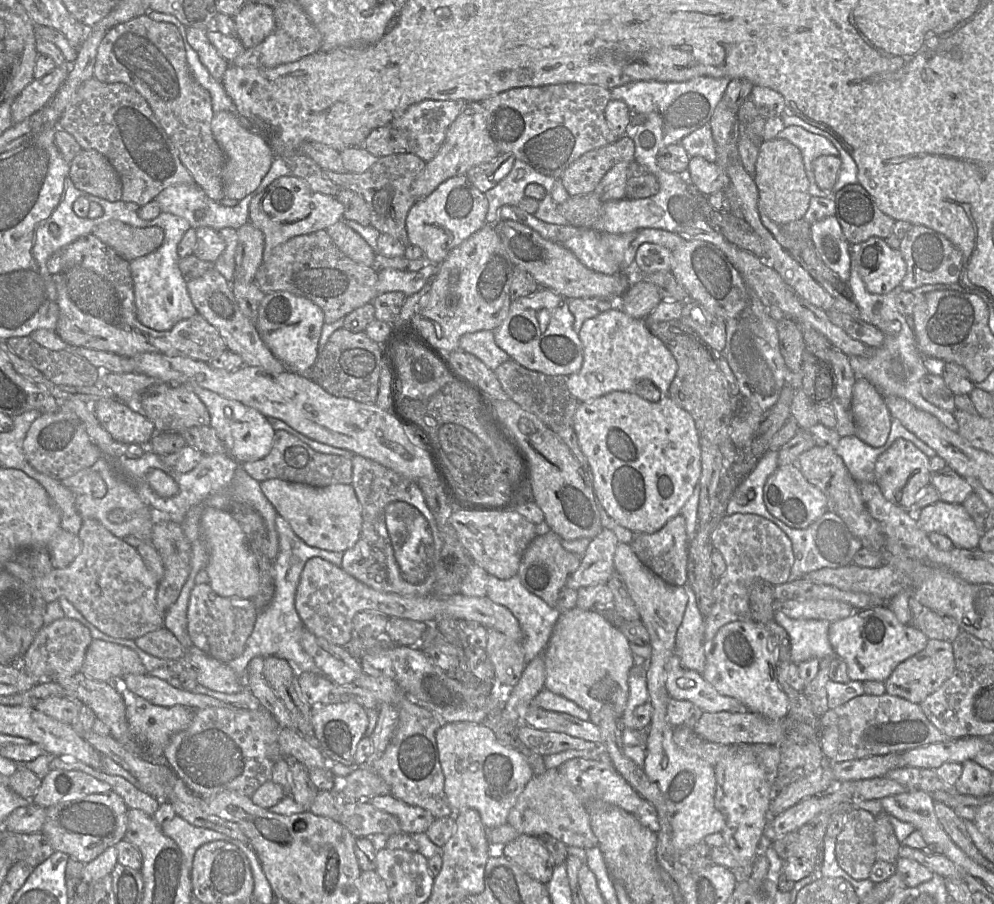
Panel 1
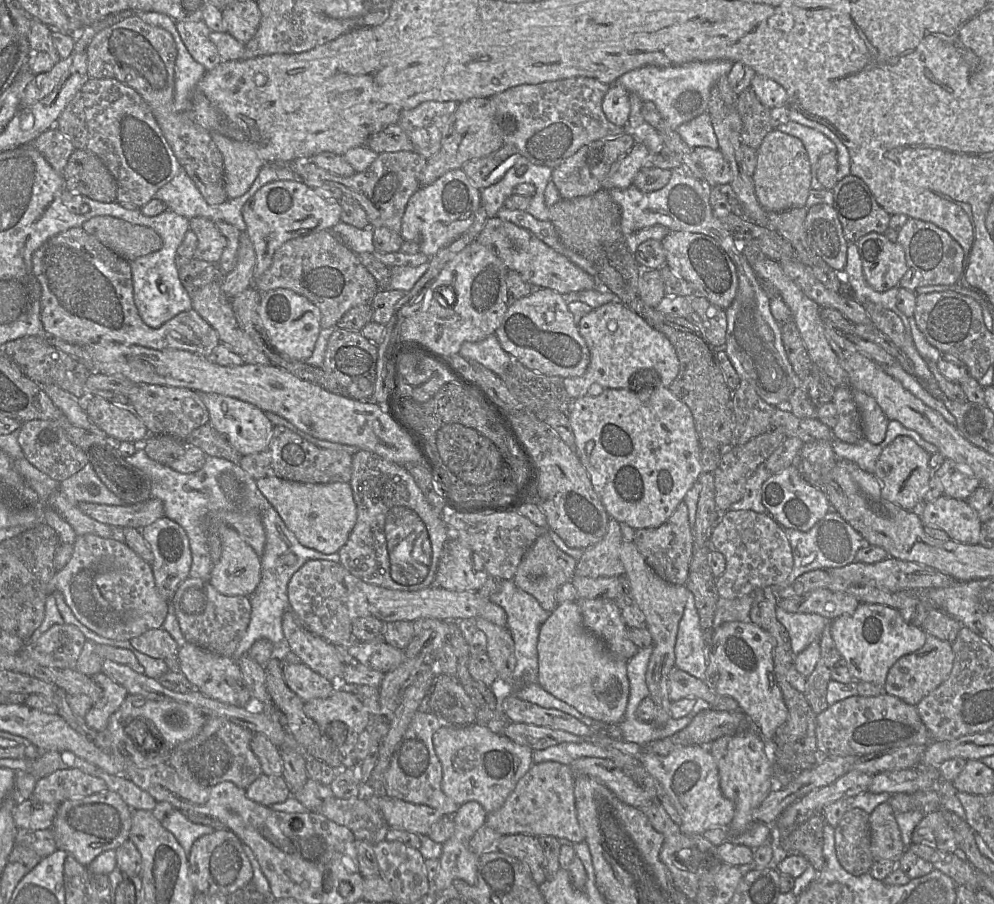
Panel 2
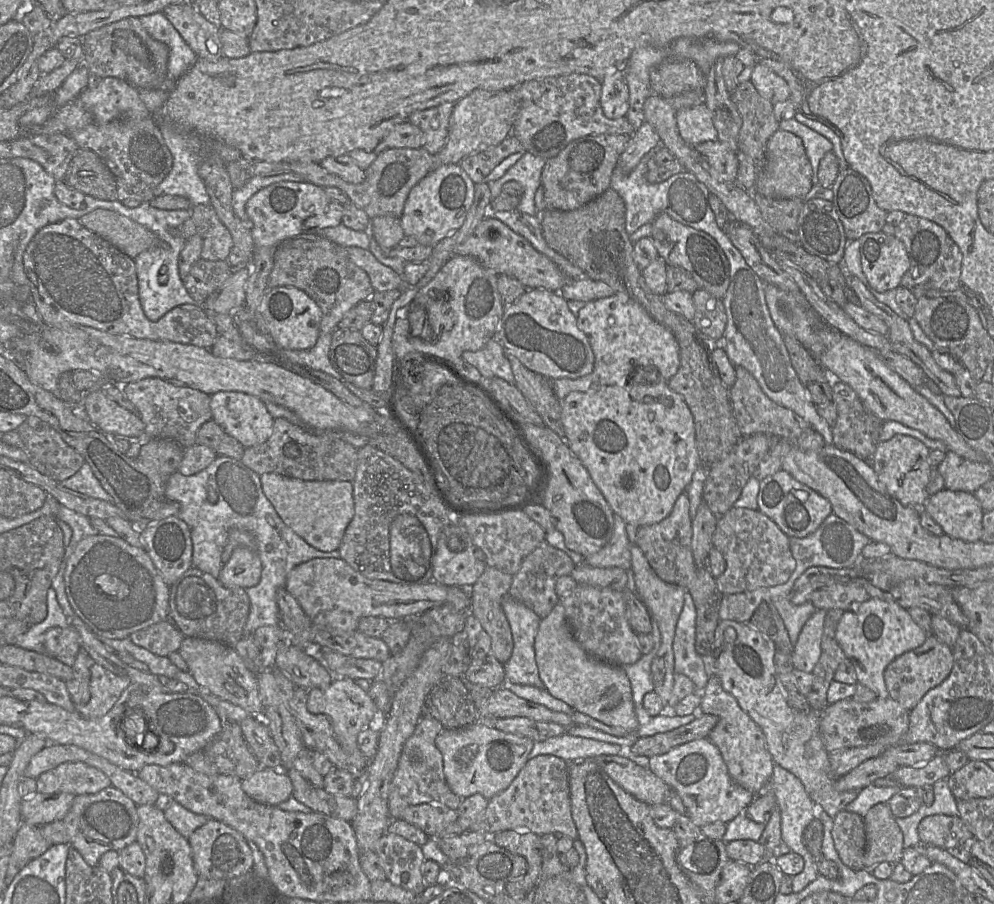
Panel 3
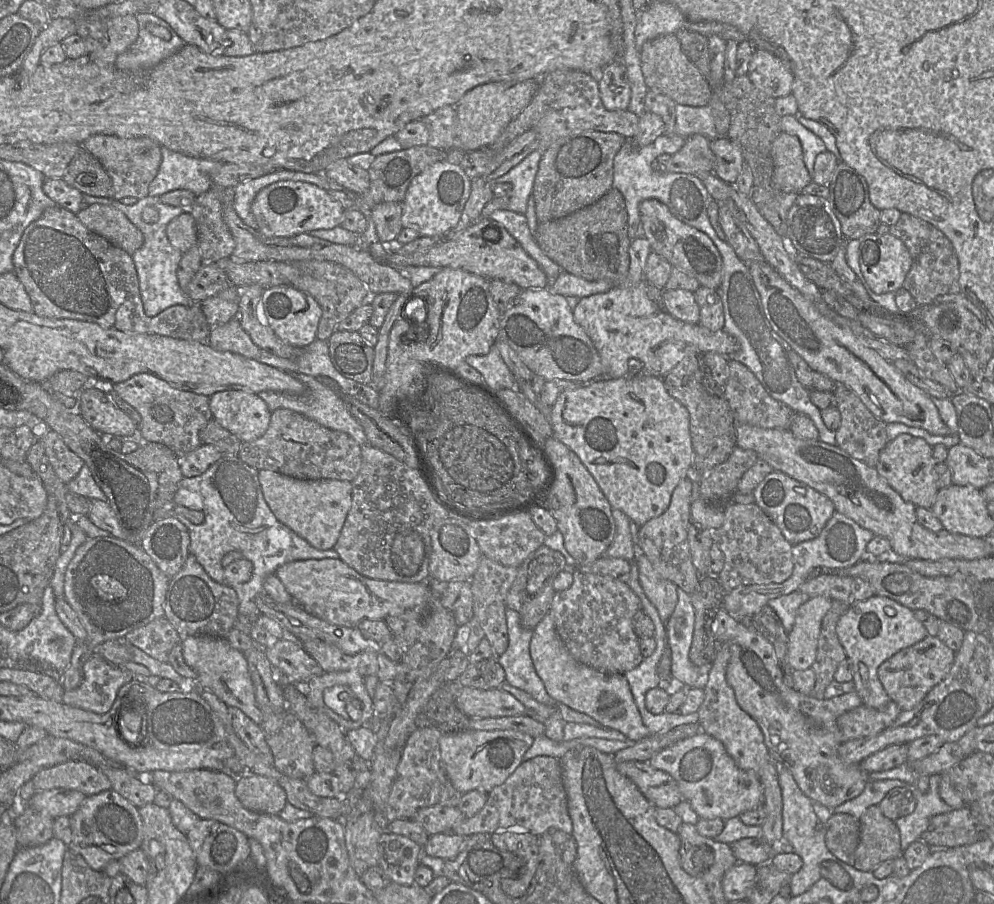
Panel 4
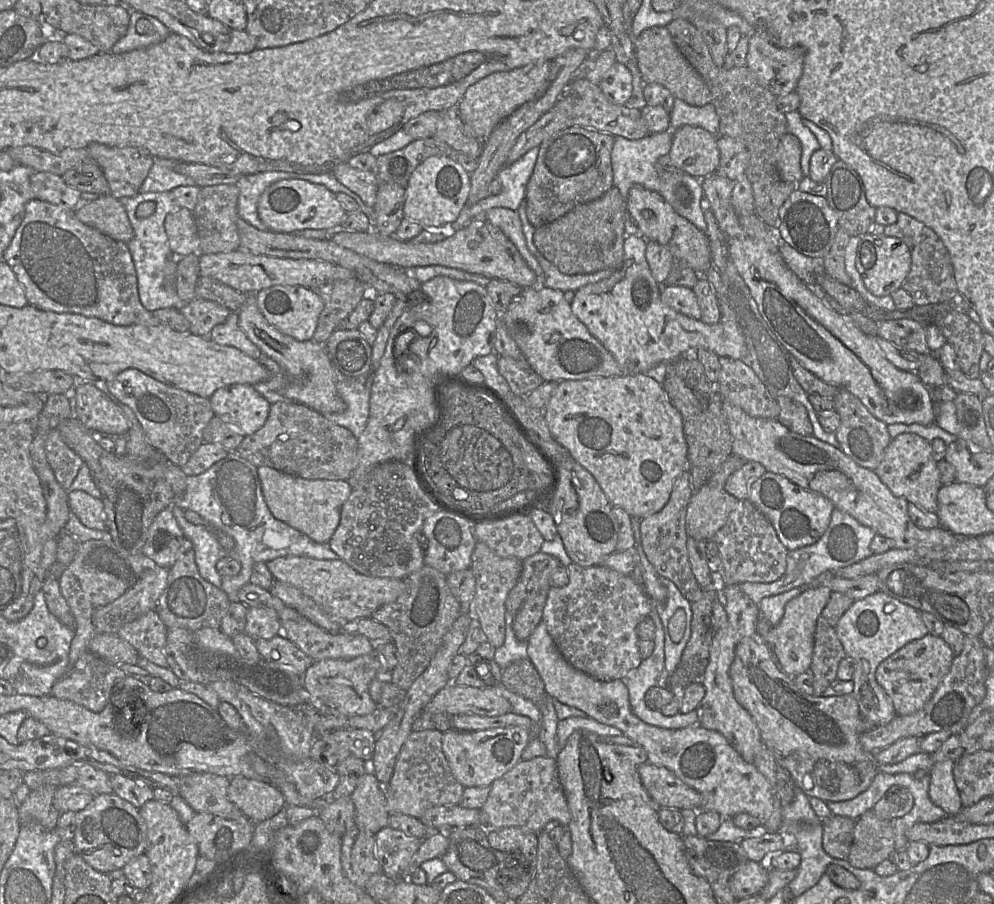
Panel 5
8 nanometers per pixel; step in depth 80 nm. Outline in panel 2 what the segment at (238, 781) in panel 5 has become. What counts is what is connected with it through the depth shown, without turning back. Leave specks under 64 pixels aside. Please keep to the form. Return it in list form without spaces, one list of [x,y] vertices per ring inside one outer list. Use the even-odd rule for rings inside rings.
[[[263,773],[245,791],[250,800],[267,807],[284,802],[292,796],[283,776]]]

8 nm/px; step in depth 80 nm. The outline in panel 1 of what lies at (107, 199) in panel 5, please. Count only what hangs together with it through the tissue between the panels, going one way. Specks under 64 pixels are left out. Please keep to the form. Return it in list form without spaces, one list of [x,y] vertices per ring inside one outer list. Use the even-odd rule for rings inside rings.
[[[119,220],[102,222],[93,229],[91,234],[129,262],[155,251],[164,240],[164,231],[158,226],[138,228]]]

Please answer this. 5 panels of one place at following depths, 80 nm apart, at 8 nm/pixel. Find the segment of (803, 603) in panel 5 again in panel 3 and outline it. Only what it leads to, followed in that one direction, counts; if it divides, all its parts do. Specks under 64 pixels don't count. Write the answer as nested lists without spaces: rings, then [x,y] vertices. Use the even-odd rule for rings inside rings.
[[[817,609],[804,624],[793,647],[794,669],[811,673],[821,655],[821,639],[827,611]]]

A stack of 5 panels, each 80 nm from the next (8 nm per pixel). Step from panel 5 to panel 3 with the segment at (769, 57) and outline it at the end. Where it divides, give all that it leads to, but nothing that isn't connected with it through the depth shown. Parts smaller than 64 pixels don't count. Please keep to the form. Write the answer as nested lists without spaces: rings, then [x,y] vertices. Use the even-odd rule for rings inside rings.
[[[756,62],[750,81],[758,93],[773,105],[790,98],[788,83],[767,66]]]

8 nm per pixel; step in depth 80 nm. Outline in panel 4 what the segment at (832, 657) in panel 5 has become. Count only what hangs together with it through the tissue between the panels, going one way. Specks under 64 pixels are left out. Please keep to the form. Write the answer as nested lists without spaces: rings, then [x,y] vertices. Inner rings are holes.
[[[838,600],[831,601],[831,607],[822,620],[818,639],[817,654],[811,668],[815,674],[815,686],[810,696],[825,699],[824,693],[828,685],[834,680],[834,674],[847,655],[836,634],[836,627],[840,617],[850,606]]]

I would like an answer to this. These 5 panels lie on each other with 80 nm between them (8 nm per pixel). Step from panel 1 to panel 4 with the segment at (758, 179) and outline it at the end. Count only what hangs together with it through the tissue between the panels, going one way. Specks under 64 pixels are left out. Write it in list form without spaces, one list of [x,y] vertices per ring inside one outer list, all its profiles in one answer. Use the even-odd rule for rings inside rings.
[[[781,132],[772,143],[771,153],[774,164],[773,186],[785,193],[802,193],[812,178],[804,163],[799,138]]]

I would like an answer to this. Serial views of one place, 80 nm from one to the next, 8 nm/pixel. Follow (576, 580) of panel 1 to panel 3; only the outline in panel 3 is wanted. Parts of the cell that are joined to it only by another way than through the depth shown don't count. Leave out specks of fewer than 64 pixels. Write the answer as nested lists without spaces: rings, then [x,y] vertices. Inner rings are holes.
[[[617,514],[613,516],[613,532],[609,541],[599,551],[584,558],[592,567],[631,568],[631,543],[626,532],[626,522]]]

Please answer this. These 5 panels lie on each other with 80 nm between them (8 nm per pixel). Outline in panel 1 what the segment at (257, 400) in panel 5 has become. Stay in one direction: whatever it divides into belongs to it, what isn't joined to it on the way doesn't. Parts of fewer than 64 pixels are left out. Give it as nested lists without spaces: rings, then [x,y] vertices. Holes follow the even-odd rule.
[[[195,383],[178,384],[185,385],[193,391],[205,404],[213,428],[227,449],[227,454],[238,463],[253,462],[264,458],[269,454],[272,447],[275,430],[269,424],[267,417],[255,408],[249,407],[240,401],[227,399],[216,392],[202,388]]]

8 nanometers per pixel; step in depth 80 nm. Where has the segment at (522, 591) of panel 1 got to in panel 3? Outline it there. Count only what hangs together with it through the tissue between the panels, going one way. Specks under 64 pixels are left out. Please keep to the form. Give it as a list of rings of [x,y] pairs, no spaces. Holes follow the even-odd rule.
[[[508,595],[502,608],[509,623],[513,649],[509,660],[503,664],[506,681],[544,689],[535,661],[534,641],[541,618],[528,606]]]

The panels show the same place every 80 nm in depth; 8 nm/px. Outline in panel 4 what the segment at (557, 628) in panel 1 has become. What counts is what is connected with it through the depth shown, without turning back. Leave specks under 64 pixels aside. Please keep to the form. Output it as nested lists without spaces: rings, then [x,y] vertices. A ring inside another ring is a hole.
[[[548,612],[533,629],[529,651],[538,676],[556,702],[589,715],[602,726],[621,732],[628,740],[637,742],[651,735],[642,721],[625,676],[606,674],[576,661],[556,631],[552,612]]]

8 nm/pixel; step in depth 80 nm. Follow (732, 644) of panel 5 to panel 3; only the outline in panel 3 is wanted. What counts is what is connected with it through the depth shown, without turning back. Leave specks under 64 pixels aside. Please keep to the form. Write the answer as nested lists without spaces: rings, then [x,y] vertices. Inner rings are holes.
[[[712,674],[709,677],[706,687],[701,692],[698,711],[718,718],[718,723],[708,735],[708,739],[718,747],[731,778],[755,795],[768,789],[775,763],[766,746],[764,734],[740,707],[736,698],[723,689],[718,676]]]

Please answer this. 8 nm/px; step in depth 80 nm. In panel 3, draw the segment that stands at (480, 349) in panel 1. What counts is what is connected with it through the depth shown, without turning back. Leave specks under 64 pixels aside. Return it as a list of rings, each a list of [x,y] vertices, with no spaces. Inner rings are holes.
[[[496,338],[490,339],[479,351],[463,352],[461,357],[481,373],[483,380],[498,377],[509,384],[515,384],[511,364],[503,346]]]

